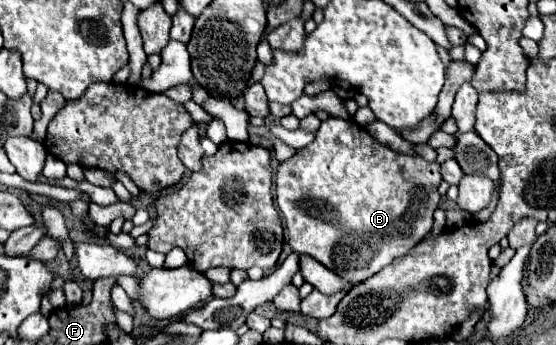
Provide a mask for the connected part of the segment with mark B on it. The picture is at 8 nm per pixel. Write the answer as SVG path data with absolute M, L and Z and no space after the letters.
M328 118L320 124L312 144L300 148L292 158L278 166L278 208L286 220L288 244L298 254L314 256L328 270L336 272L348 282L340 292L324 296L320 292L310 292L300 310L316 320L334 314L334 308L344 298L344 294L380 272L384 266L392 264L396 258L406 256L424 236L430 234L434 224L434 210L438 208L440 194L438 186L442 182L440 164L426 162L424 158L400 154L386 144L376 144L376 140L352 120Z

